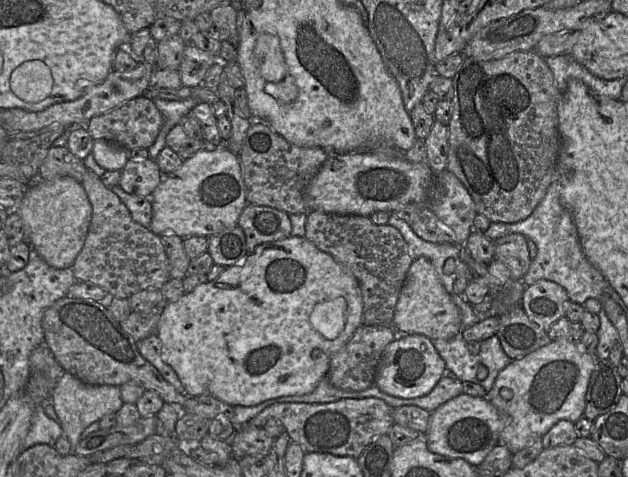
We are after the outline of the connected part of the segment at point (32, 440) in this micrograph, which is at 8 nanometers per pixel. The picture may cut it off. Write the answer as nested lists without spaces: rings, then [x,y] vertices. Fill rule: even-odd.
[[[42,404],[35,407],[31,427],[24,440],[22,449],[25,450],[36,444],[55,445],[57,439],[63,435],[61,425],[50,418],[45,412]]]

